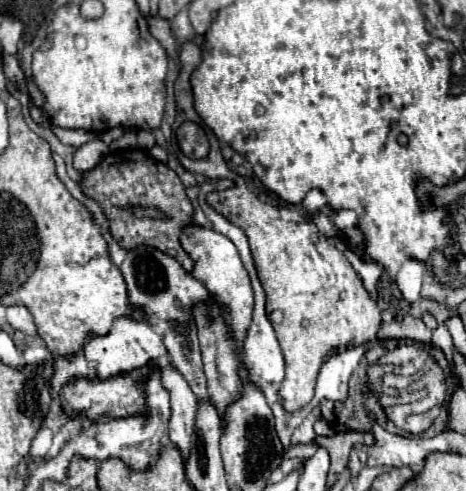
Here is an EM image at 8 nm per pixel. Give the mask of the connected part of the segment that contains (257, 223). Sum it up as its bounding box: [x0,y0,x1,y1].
[206,177,380,412]

